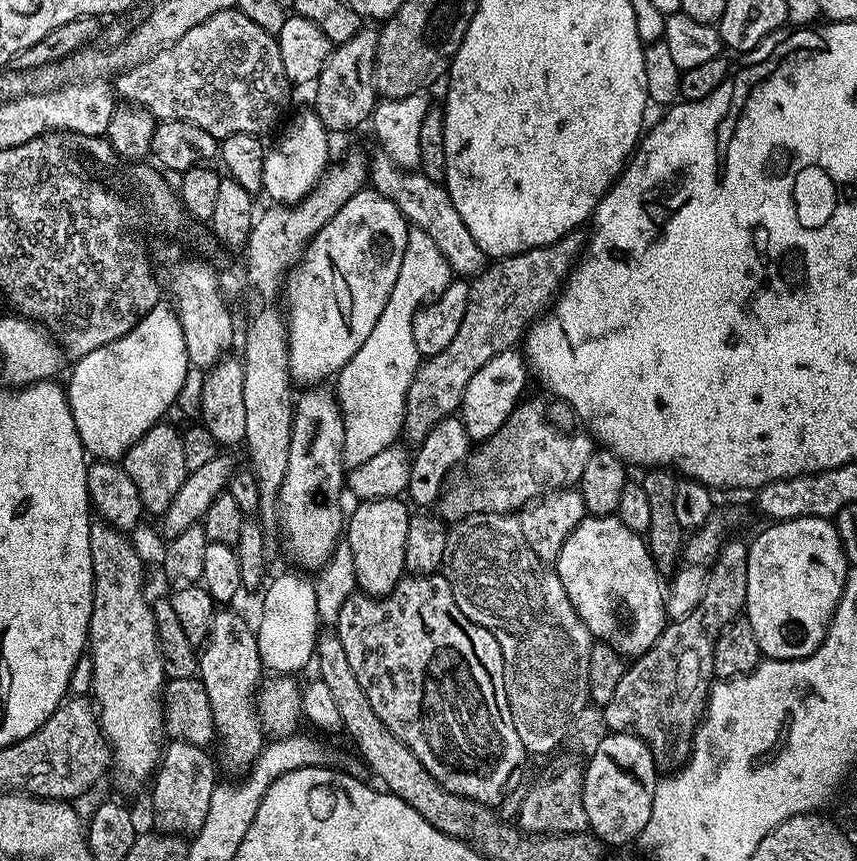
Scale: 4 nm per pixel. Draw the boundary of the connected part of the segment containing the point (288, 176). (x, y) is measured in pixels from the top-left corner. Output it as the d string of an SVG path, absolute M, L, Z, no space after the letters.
M312 110L298 113L288 125L286 124L283 125L285 128L280 141L270 148L264 157L263 191L265 193L293 192L293 197L299 198L320 180L330 163L330 157L328 157L330 133Z

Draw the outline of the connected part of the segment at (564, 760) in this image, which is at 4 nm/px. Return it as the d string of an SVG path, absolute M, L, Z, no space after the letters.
M576 756L551 757L548 769L532 784L532 789L520 804L519 827L528 834L562 836L571 832L589 831L586 806L582 802L584 789L584 764Z

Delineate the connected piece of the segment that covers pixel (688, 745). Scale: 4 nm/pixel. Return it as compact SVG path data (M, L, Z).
M728 542L707 569L708 581L702 602L680 620L672 620L660 637L642 655L635 657L625 667L622 682L614 690L614 698L603 705L605 726L614 732L630 732L644 740L654 758L657 769L664 774L675 774L688 762L692 754L692 740L700 727L708 707L708 694L714 683L714 646L721 630L744 612L746 602L746 570L748 569L748 544Z

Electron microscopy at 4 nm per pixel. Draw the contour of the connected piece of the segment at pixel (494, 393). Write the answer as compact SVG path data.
M507 348L504 352L494 354L494 358L490 358L490 362L486 362L486 366L482 366L482 370L474 374L474 378L470 378L458 409L469 441L486 441L504 425L506 418L510 418L525 395L524 387L528 384L528 376L530 377L530 369L525 357L516 348Z

